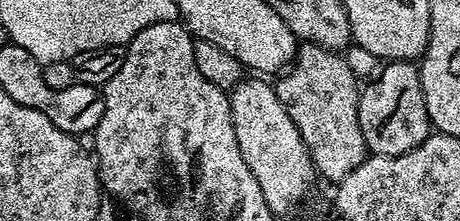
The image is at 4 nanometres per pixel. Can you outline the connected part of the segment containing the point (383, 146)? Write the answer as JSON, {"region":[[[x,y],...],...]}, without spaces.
{"region":[[[388,61],[359,91],[359,123],[361,136],[365,136],[365,144],[371,154],[377,156],[405,156],[405,152],[413,152],[425,139],[433,133],[429,120],[429,112],[425,108],[425,92],[421,92],[421,76],[419,67],[414,61]]]}

